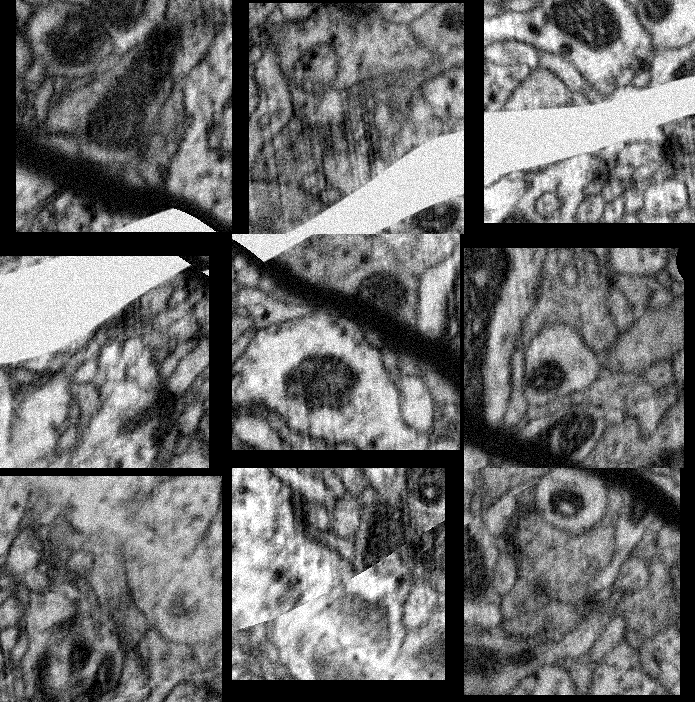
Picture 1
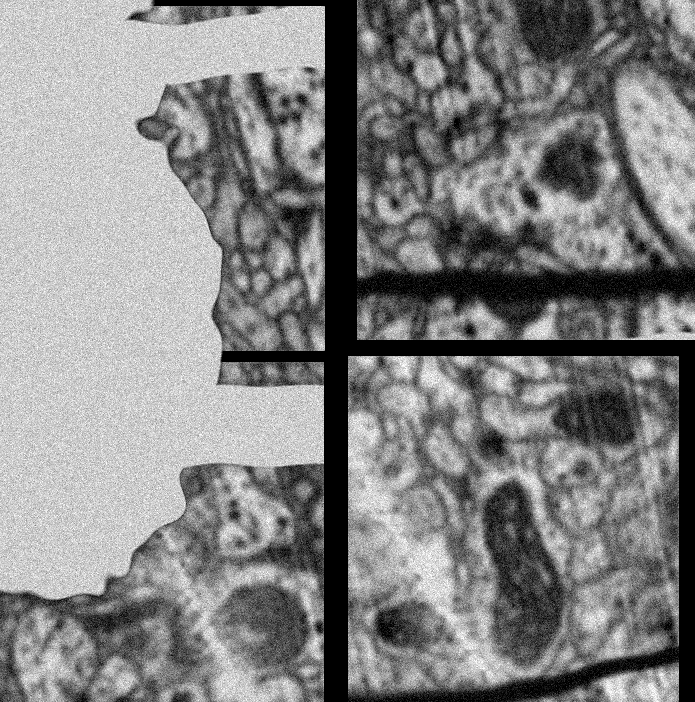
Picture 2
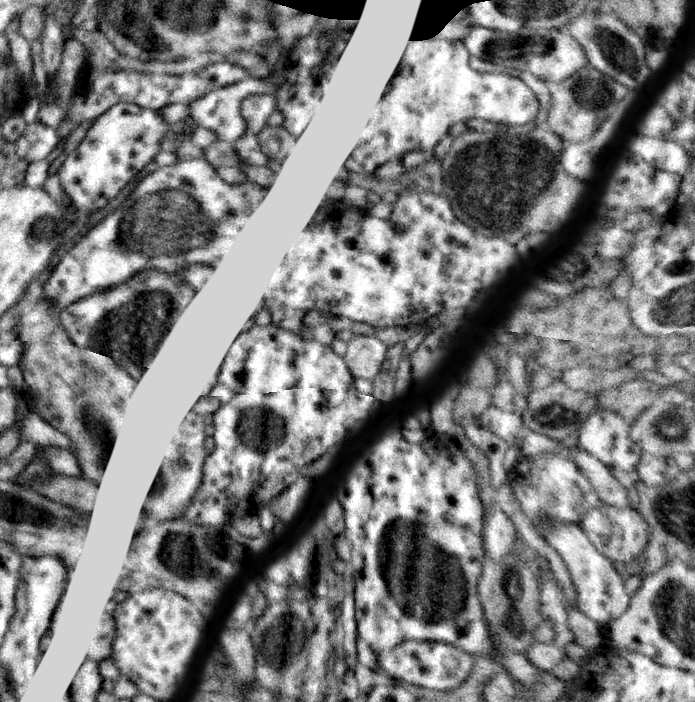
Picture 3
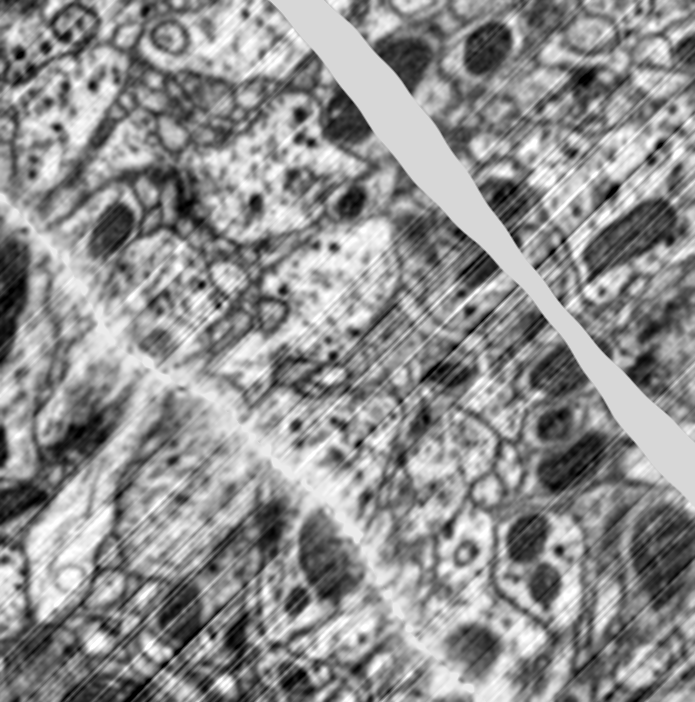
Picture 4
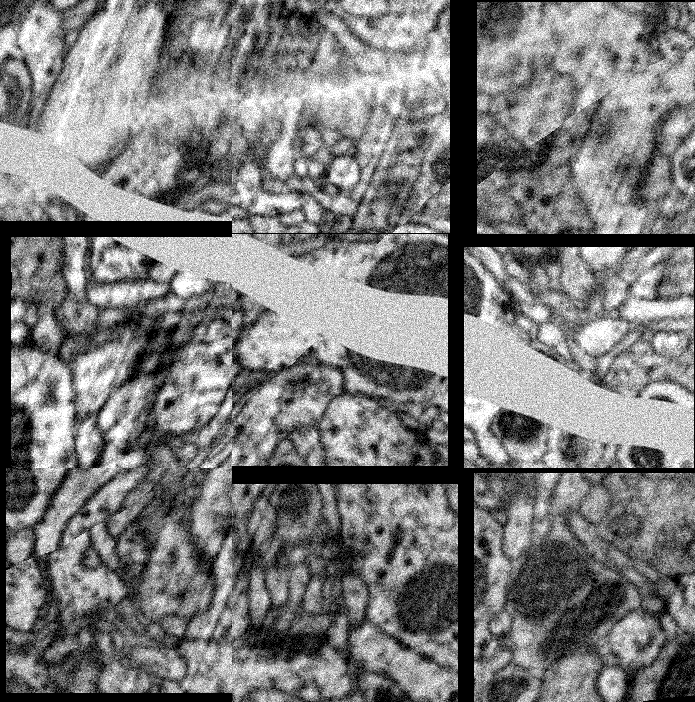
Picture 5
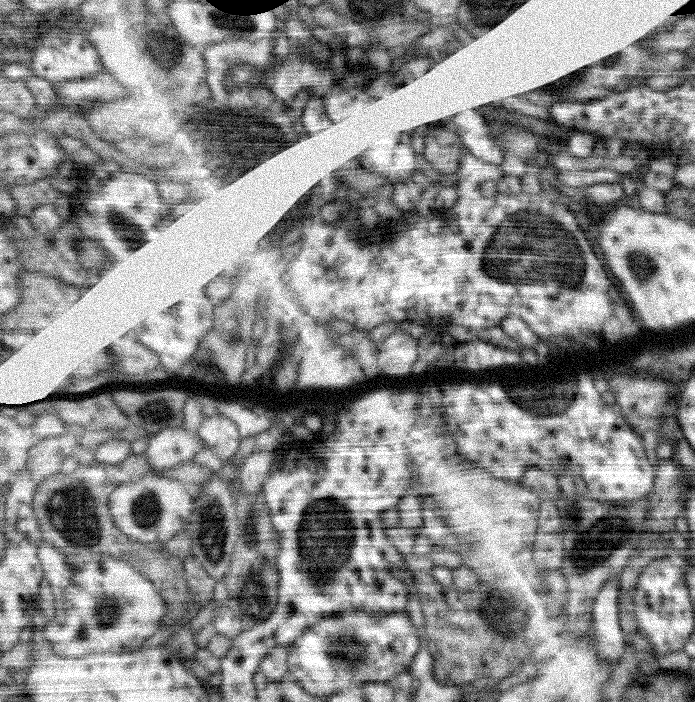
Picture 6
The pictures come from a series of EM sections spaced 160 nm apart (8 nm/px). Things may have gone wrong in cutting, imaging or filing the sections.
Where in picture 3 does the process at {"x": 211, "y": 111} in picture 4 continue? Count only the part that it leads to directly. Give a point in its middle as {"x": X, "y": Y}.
{"x": 277, "y": 140}

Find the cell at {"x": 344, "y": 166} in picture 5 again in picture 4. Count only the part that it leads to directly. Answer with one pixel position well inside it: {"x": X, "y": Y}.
{"x": 231, "y": 279}

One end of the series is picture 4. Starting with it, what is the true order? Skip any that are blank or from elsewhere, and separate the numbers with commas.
4, 3, 6, 2, 1, 5

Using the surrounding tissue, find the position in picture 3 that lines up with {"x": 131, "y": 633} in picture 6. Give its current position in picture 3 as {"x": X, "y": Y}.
{"x": 663, "y": 652}

